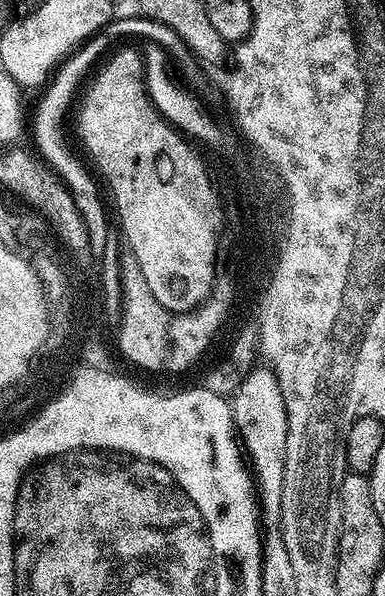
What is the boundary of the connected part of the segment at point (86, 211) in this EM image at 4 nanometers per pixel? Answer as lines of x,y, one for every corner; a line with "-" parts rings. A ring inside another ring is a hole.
95,36
90,39
82,48
76,49
58,67
53,81
46,87
47,95
39,102
39,131
36,132
35,138
39,141
39,150
42,161
48,166
51,165
56,170
58,177
64,186
70,190
77,208
85,220
86,231
89,232
89,238
92,244
92,256
95,260
101,259
107,246
107,218
103,212
103,202
99,199
99,190
95,187
95,182
91,179
92,171
82,166
75,159
73,151
67,147
67,142
63,139
63,117
67,114
67,105
71,102
71,97
75,94
75,89
79,86
79,81
83,78
83,73
90,68
95,62
95,54
106,55
108,53
107,42
103,36

